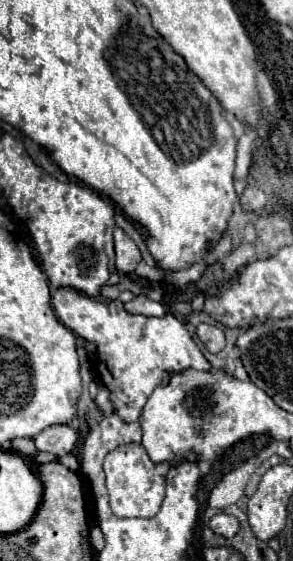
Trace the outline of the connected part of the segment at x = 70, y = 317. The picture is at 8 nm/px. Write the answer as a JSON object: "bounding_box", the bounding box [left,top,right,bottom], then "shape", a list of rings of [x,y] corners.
{"bounding_box":[52,287,210,421],"shape":[[[70,287],[56,289],[52,295],[52,305],[58,319],[68,329],[96,345],[99,357],[98,375],[105,388],[110,391],[114,413],[124,421],[136,421],[140,417],[146,399],[158,383],[164,383],[168,379],[168,373],[184,371],[188,367],[200,371],[210,369],[210,363],[196,347],[184,323],[172,313],[166,313],[162,317],[134,315],[128,313],[124,309],[124,303],[118,299],[102,303]]]}

